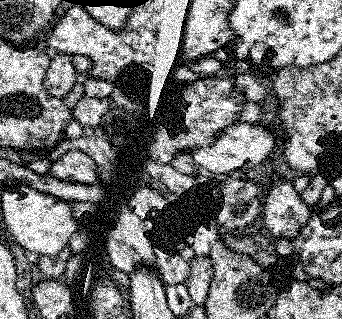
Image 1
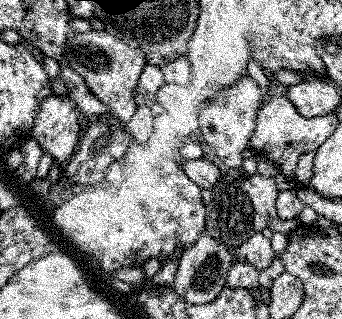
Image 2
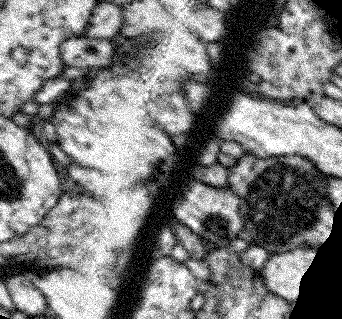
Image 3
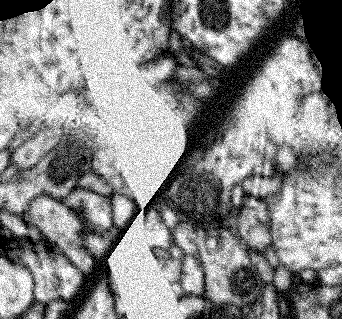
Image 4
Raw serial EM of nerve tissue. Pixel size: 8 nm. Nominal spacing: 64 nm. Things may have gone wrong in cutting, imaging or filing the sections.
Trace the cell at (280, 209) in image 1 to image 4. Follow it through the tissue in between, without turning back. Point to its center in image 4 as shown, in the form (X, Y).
(252, 228)

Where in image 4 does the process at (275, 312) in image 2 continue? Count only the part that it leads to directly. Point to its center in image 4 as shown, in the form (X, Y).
(0, 127)

